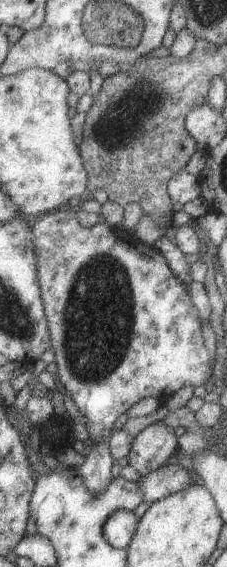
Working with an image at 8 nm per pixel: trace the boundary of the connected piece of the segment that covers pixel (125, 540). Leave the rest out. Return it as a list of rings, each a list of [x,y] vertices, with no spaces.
[[[117,510],[109,519],[104,527],[106,540],[117,549],[128,549],[136,536],[139,517],[133,510]]]

